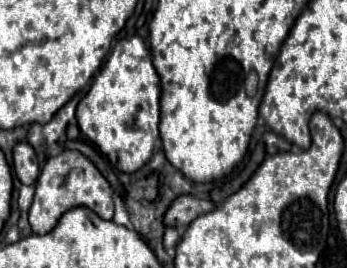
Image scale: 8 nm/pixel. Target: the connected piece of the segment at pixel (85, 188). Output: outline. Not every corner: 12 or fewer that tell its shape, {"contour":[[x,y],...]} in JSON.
{"contour":[[79,150],[49,158],[29,210],[35,234],[87,206],[113,218],[113,188]]}

